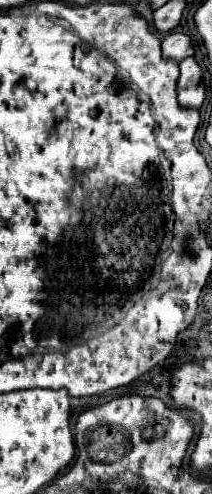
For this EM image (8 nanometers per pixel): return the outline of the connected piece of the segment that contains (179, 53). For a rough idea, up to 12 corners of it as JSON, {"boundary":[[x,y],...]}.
{"boundary":[[185,33],[163,37],[161,49],[167,59],[183,61],[195,53]]}

